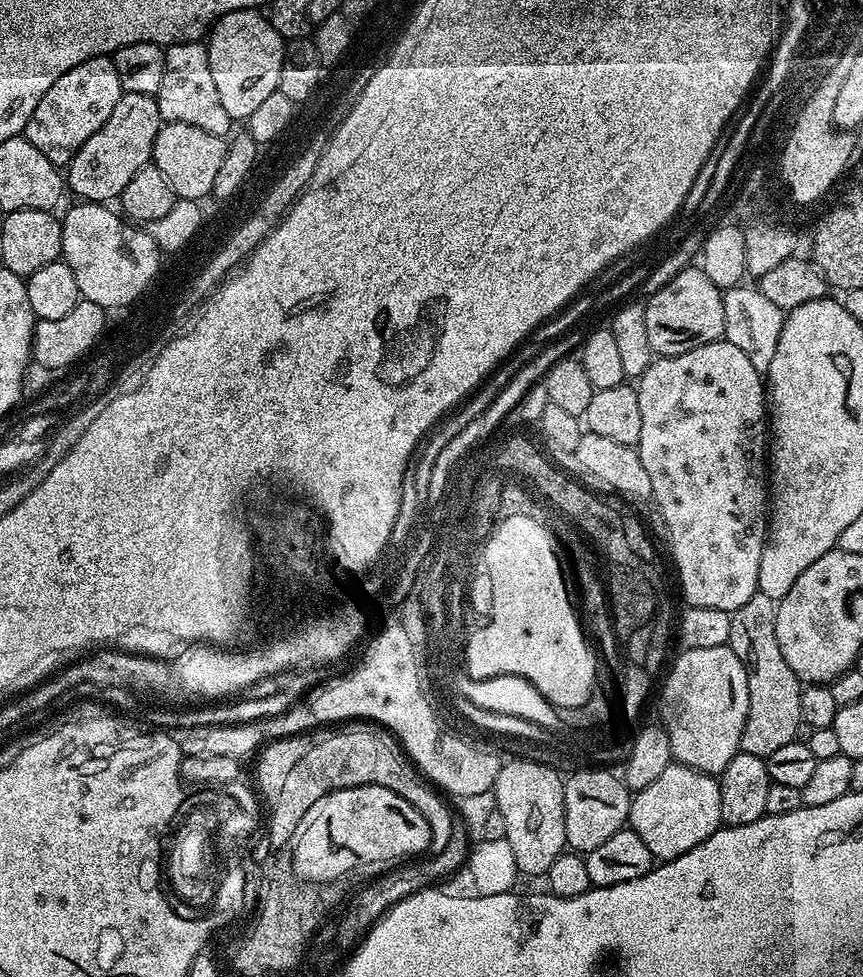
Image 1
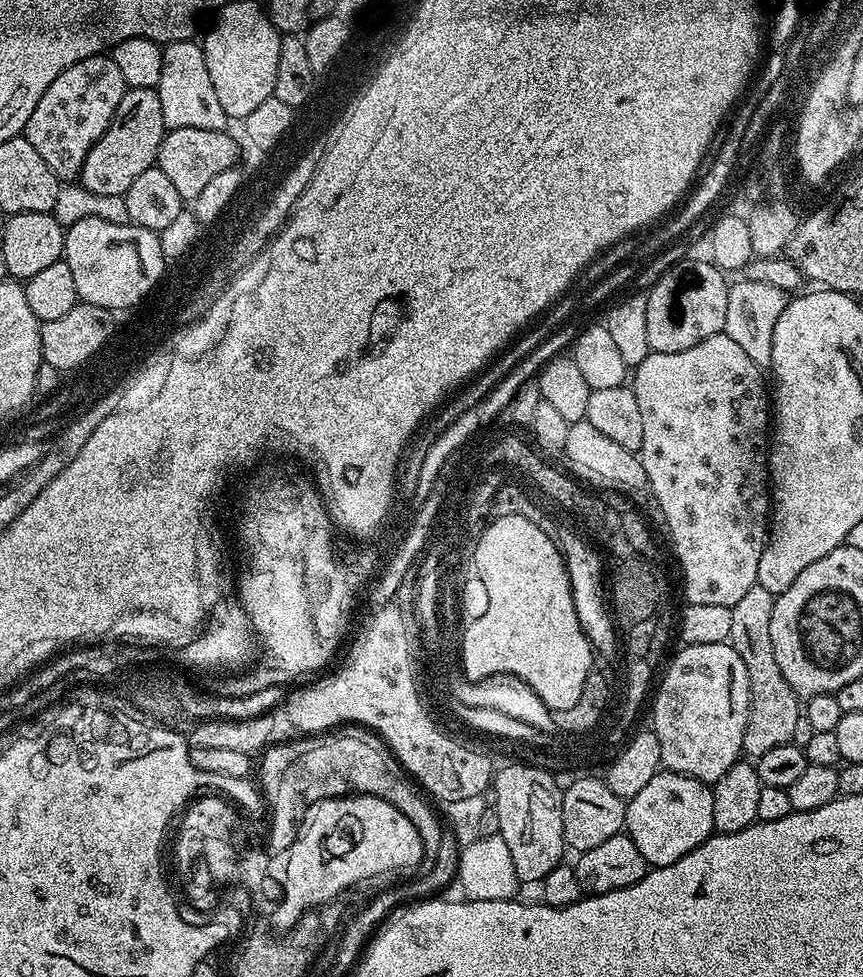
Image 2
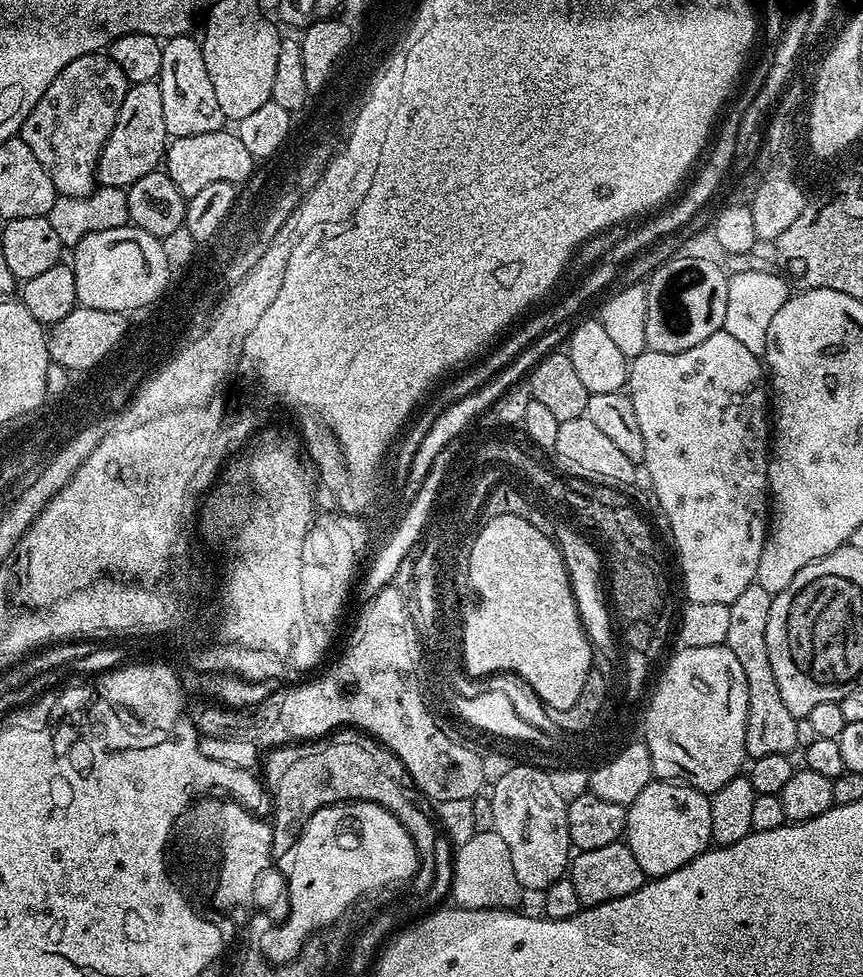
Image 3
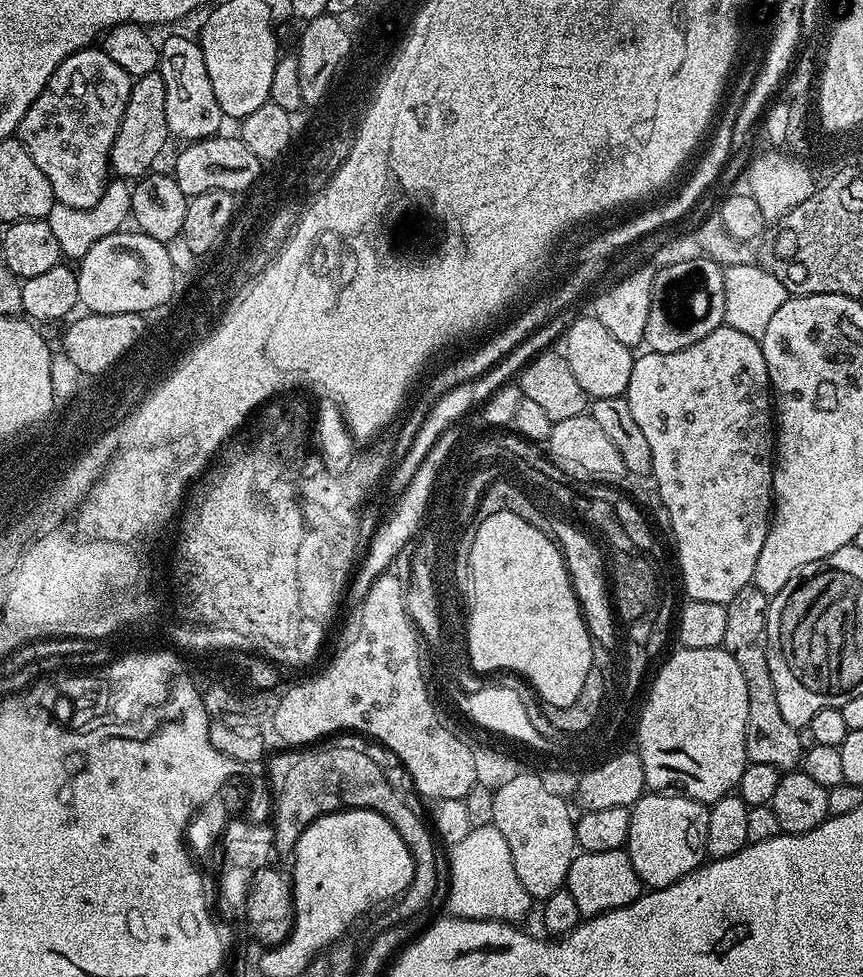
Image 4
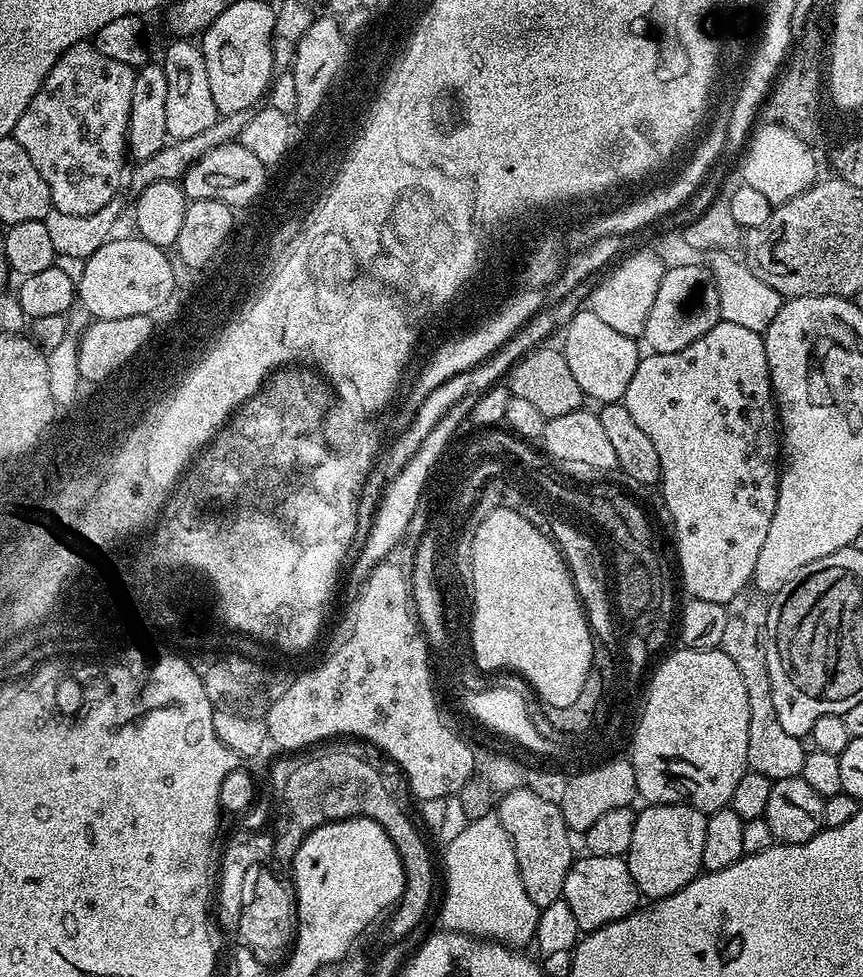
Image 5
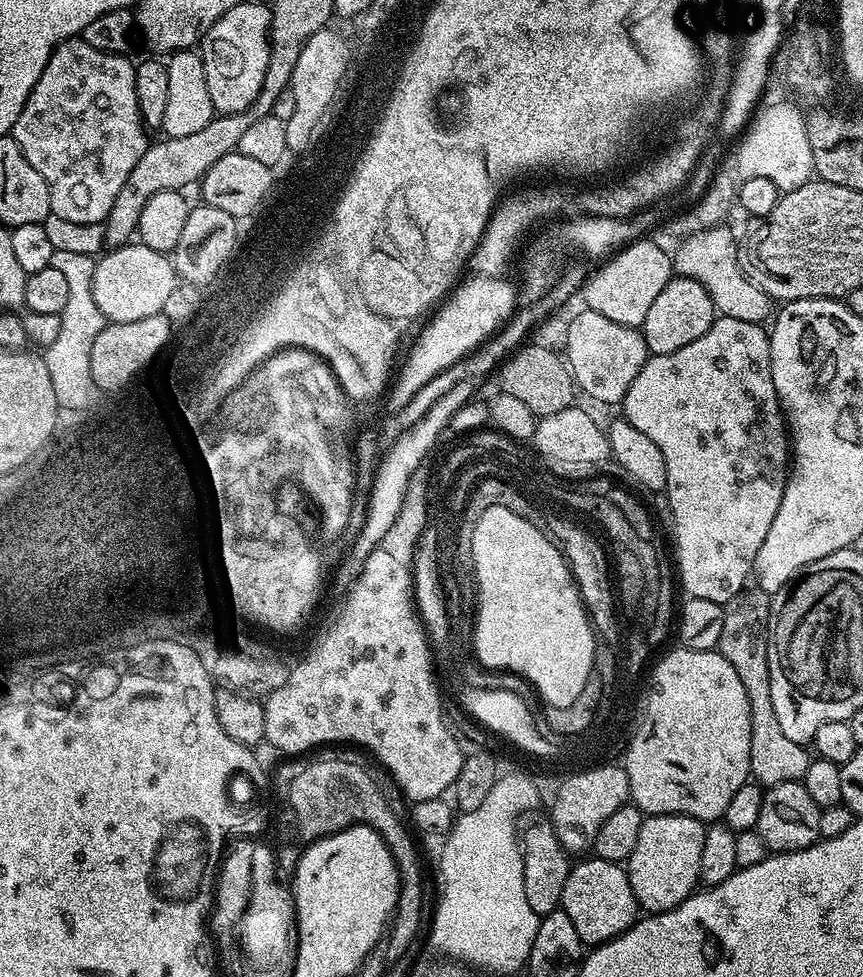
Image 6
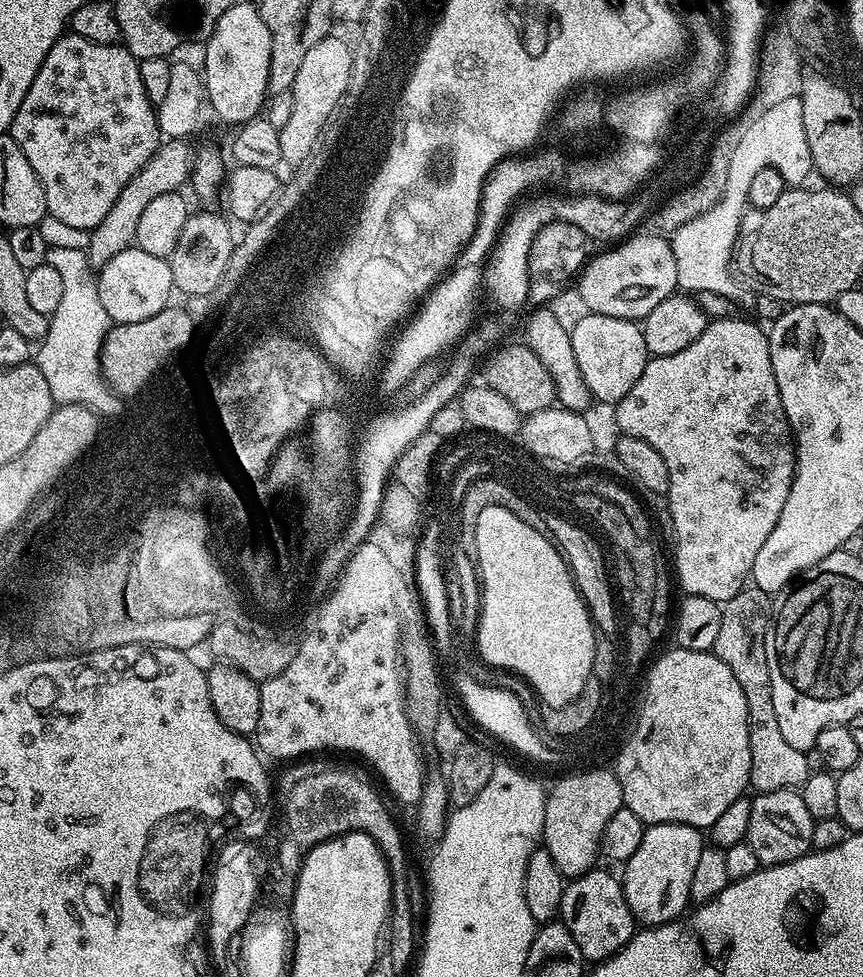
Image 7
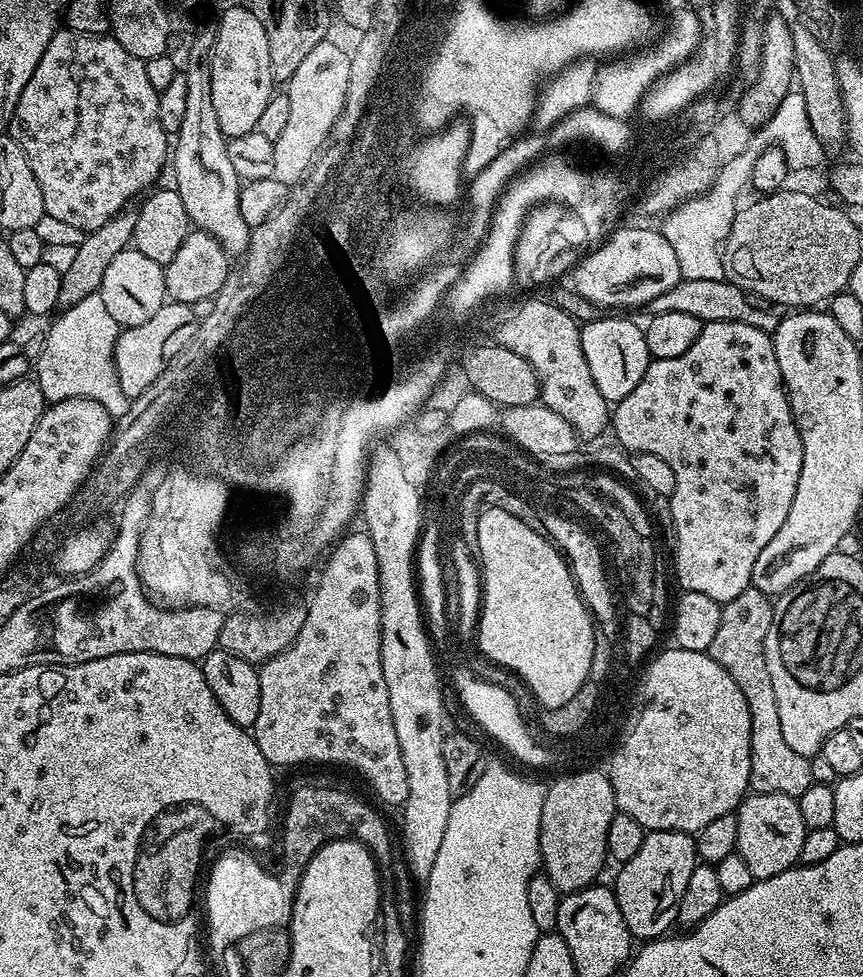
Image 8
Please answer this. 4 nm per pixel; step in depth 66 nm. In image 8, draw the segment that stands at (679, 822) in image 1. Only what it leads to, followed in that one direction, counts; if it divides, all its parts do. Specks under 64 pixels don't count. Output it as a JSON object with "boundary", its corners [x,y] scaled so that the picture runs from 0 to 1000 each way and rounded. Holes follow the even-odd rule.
{"boundary":[[[767,850],[751,852],[735,878],[717,885],[711,912],[716,919],[716,931],[721,931],[721,944],[733,960],[742,964],[759,962],[783,946],[786,927],[795,912],[795,903],[804,895],[809,877],[806,857],[801,852]]]}

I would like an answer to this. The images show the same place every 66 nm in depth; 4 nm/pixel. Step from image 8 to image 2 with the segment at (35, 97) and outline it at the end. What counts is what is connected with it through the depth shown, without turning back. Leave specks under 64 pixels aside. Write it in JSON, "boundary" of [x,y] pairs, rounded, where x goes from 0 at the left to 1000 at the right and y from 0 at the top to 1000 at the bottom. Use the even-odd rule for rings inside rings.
{"boundary":[[[129,56],[95,59],[95,63],[86,63],[86,68],[72,72],[72,76],[53,88],[53,96],[44,100],[44,108],[39,108],[39,117],[35,117],[25,138],[70,185],[87,185],[95,166],[100,166],[100,158],[104,158],[109,145],[123,137],[123,129],[127,129],[145,93],[141,75]]]}

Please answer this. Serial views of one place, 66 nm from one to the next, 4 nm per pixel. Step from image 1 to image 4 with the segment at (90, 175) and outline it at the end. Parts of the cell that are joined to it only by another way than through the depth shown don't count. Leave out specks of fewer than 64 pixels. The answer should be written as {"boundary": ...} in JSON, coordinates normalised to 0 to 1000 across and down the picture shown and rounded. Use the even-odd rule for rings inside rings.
{"boundary":[[[184,73],[156,79],[146,113],[141,117],[141,129],[137,129],[137,137],[127,154],[125,167],[129,175],[148,186],[170,180],[177,175],[180,168],[176,167],[184,162],[195,143],[197,136],[192,129],[192,84],[188,84]]]}

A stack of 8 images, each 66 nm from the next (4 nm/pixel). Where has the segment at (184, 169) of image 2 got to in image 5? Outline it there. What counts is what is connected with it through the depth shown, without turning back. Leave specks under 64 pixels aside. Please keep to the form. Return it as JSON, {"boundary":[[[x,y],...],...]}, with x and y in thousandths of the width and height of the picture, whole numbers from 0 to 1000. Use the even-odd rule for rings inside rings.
{"boundary":[[[277,145],[258,147],[229,162],[216,174],[211,182],[213,198],[218,200],[219,206],[224,205],[251,205],[262,207],[270,215],[283,215],[291,205],[300,206],[311,184],[312,173],[285,149]]]}

